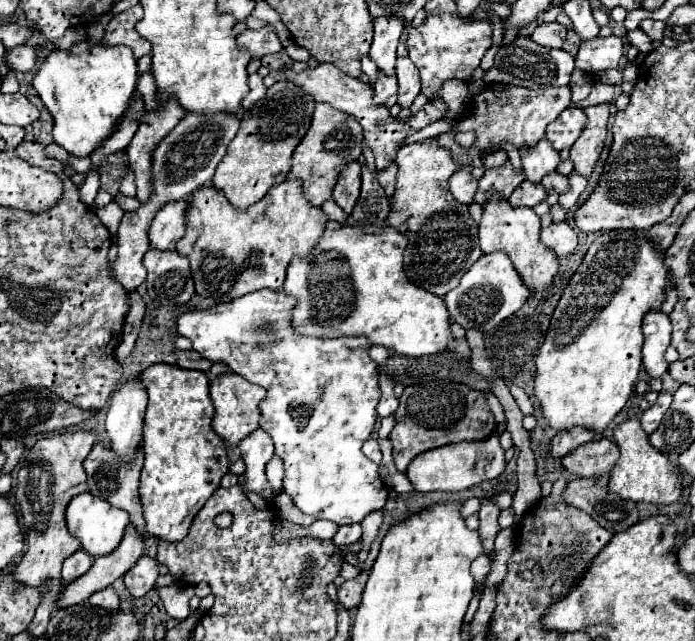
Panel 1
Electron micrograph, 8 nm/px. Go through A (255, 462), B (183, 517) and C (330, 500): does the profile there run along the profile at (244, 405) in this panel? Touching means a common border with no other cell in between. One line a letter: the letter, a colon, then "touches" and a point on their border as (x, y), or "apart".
A: touches (248, 435)
B: touches (213, 415)
C: touches (257, 385)

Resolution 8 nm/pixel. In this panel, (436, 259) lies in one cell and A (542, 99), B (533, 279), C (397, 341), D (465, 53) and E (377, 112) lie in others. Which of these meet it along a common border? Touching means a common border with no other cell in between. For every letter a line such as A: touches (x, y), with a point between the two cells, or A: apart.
A: touches (449, 151)
B: touches (478, 239)
C: touches (403, 263)
D: apart
E: touches (397, 152)

